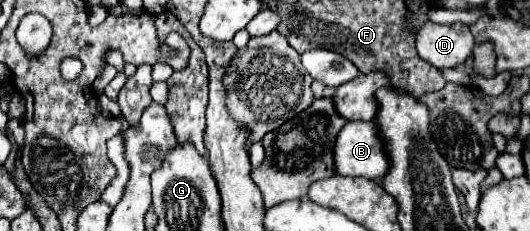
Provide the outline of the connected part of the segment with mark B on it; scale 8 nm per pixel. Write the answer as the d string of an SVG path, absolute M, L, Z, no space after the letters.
M349 121L335 141L335 171L343 177L383 179L389 159L377 135L375 121Z

